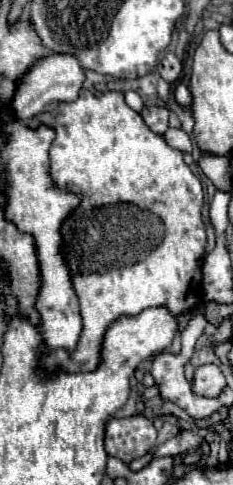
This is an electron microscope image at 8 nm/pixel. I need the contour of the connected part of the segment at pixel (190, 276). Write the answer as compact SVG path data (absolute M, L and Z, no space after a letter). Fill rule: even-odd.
M81 89L77 101L59 103L55 109L29 119L29 127L37 127L39 123L49 123L57 133L49 151L53 181L61 189L81 197L81 205L63 223L61 231L83 317L83 333L77 349L73 353L49 351L43 357L43 365L49 369L61 365L73 373L93 371L99 363L103 333L119 315L139 315L147 307L167 307L173 317L179 317L191 313L197 303L203 301L201 263L207 257L207 235L201 215L203 187L199 177L185 165L183 153L169 147L161 135L149 131L141 115L127 107L123 93L109 91L93 95ZM119 203L131 203L149 213L95 213L99 207L113 207Z

